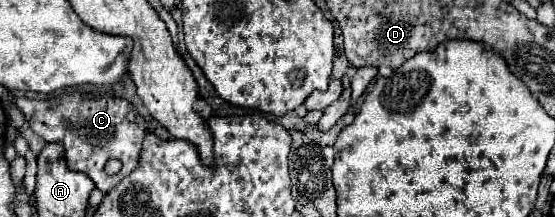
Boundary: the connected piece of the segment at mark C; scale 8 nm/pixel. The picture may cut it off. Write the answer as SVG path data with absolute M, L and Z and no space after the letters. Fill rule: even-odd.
M18 96L16 106L26 116L26 122L38 136L42 136L46 142L62 142L66 148L64 158L68 168L88 174L96 188L104 194L114 188L114 184L118 184L124 176L128 176L134 166L138 166L138 154L146 136L146 120L138 116L132 110L132 104L124 98L56 96L48 100L32 100L26 96ZM110 158L122 162L122 170L114 176L108 176L104 172L104 164Z

